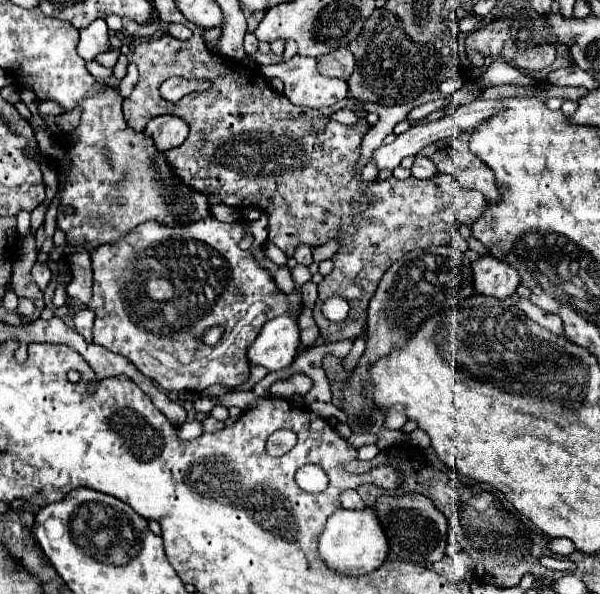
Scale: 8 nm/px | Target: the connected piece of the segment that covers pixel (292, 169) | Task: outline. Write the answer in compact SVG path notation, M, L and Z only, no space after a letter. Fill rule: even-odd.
M189 24L193 30L193 36L187 42L179 42L167 34L161 38L149 38L145 42L139 42L133 50L131 60L139 68L139 82L133 90L133 94L123 100L123 116L125 122L140 132L145 129L147 122L161 114L171 114L183 118L191 132L187 136L187 142L175 150L169 150L165 156L167 164L175 172L177 178L181 178L183 184L197 192L209 194L211 204L227 204L233 208L243 206L259 206L269 214L269 240L279 246L287 256L293 256L297 246L321 246L329 242L331 238L339 240L339 250L333 254L333 272L323 278L319 284L319 298L313 308L315 322L321 330L321 338L325 342L337 342L337 340L355 340L367 332L367 306L371 296L375 294L375 288L383 276L383 272L399 260L403 254L415 250L415 248L429 248L429 246L451 246L451 234L459 230L463 224L473 224L487 208L487 200L477 190L463 190L459 182L451 174L437 173L435 178L417 180L413 176L407 180L375 180L373 186L363 186L361 176L355 172L361 140L369 132L369 124L365 118L365 110L361 102L355 102L353 98L345 98L331 106L331 112L337 112L339 108L355 108L361 112L361 120L355 126L343 126L335 120L329 120L325 126L325 132L317 134L313 130L313 118L317 118L317 110L295 106L287 100L287 96L263 88L269 84L269 80L259 72L259 68L245 66L243 62L227 60L225 56L211 52L205 46L203 28L197 28L195 24ZM171 76L181 78L209 78L213 80L213 88L207 92L193 92L177 100L171 108L163 108L163 98L157 96L157 88L163 84L163 80ZM329 296L341 296L349 302L351 310L349 316L343 322L331 324L321 314L321 304Z

